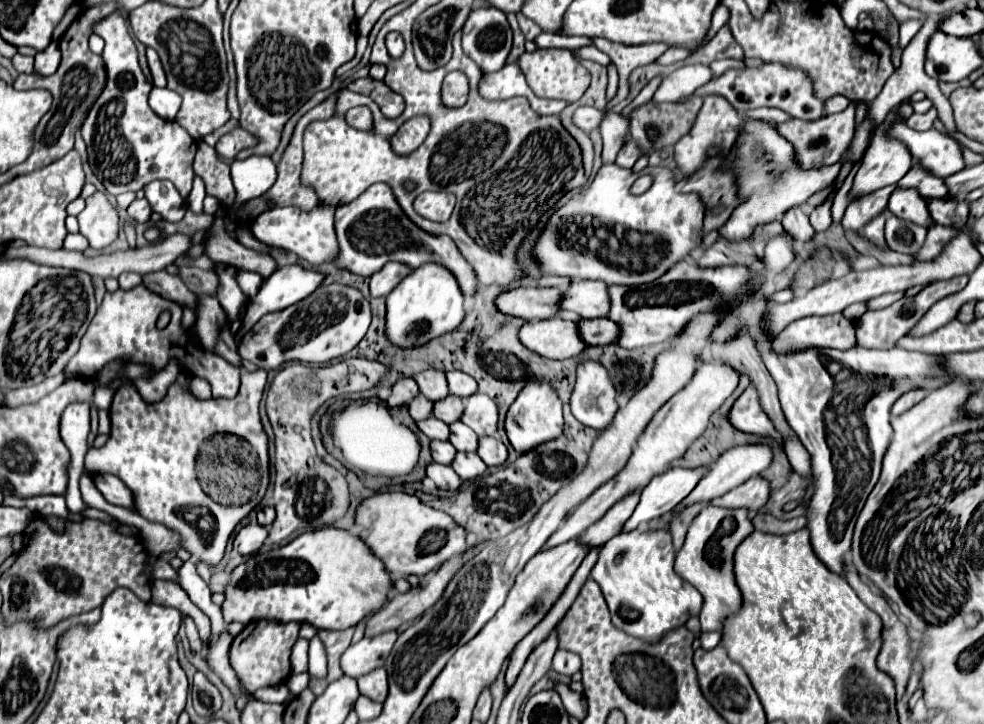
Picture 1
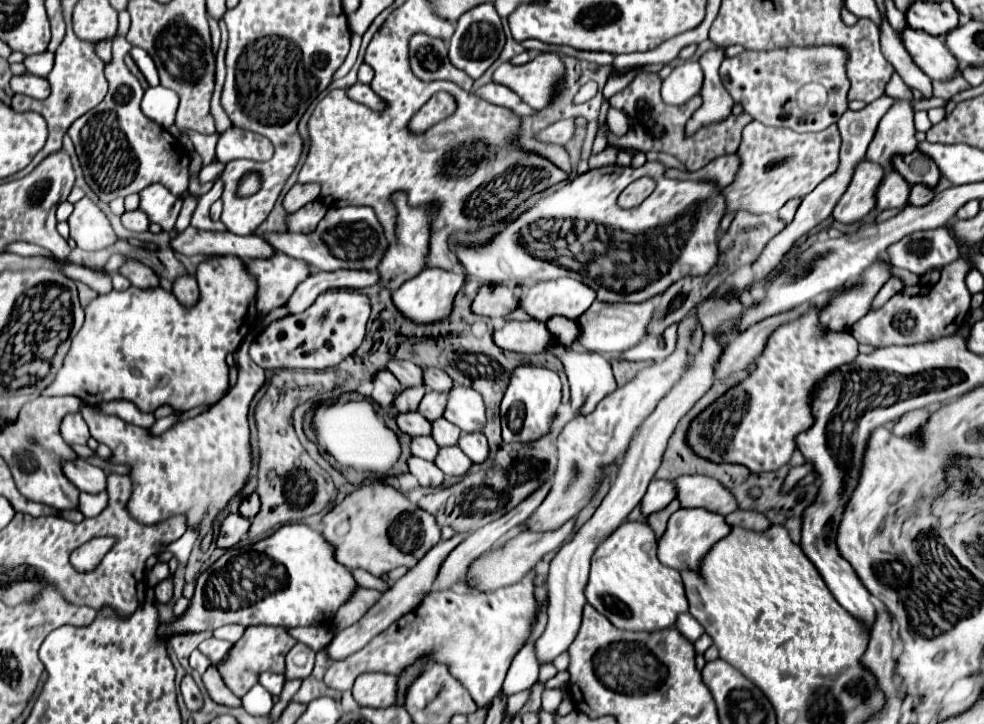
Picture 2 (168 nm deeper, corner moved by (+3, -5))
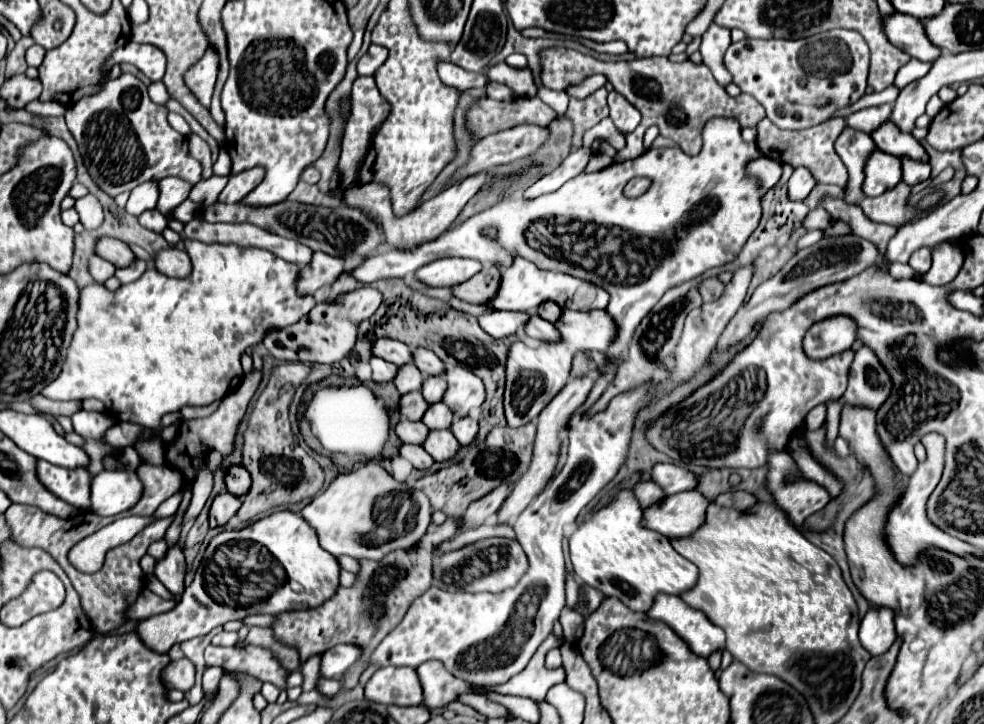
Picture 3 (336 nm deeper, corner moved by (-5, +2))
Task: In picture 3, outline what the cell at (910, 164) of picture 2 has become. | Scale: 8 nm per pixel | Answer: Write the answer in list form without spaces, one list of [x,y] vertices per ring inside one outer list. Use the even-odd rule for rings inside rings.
[[[887,120],[879,128],[875,128],[871,138],[879,150],[889,152],[893,156],[909,154],[909,158],[913,158],[913,160],[927,160],[927,152],[923,150],[923,146],[909,132],[903,132],[897,126],[893,126],[891,120]]]

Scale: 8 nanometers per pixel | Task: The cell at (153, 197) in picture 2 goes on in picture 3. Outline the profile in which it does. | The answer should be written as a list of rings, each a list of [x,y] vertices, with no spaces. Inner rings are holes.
[[[163,178],[159,180],[159,202],[157,202],[157,210],[165,216],[169,216],[169,210],[173,210],[175,206],[179,206],[191,192],[193,184],[189,184],[183,178]]]

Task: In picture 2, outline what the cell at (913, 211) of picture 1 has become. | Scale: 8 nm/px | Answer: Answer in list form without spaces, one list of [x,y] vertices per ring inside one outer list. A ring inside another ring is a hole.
[[[893,171],[893,175],[885,175],[881,183],[881,191],[877,191],[877,207],[881,209],[905,209],[909,205],[911,187]]]

